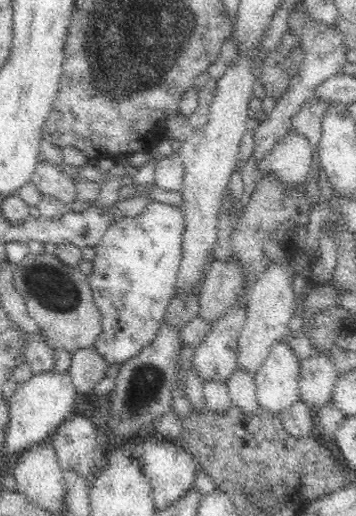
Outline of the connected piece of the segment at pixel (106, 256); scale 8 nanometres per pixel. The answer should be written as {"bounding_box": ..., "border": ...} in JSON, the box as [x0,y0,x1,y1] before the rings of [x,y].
{"bounding_box":[88,201,186,365],"border":[[[150,201],[135,217],[116,219],[104,231],[102,240],[95,246],[97,255],[92,262],[94,270],[88,281],[97,308],[103,316],[103,332],[96,351],[106,363],[124,365],[137,358],[140,352],[153,346],[158,339],[170,300],[176,293],[176,282],[184,253],[186,215],[179,206]]]}

